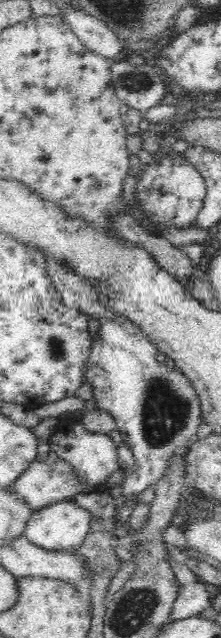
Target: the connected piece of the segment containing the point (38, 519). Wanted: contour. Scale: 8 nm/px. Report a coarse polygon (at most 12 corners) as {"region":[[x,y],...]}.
{"region":[[74,500],[36,511],[23,535],[77,549],[92,516]]}

